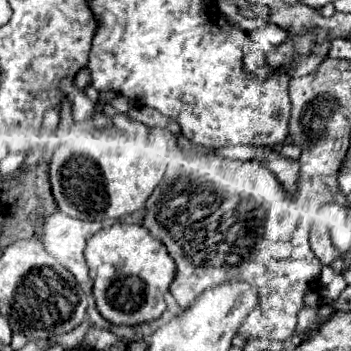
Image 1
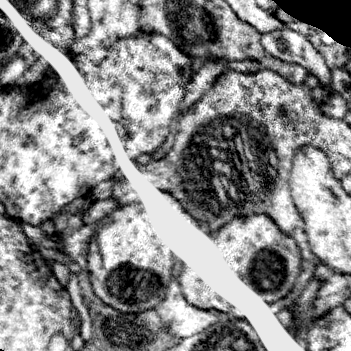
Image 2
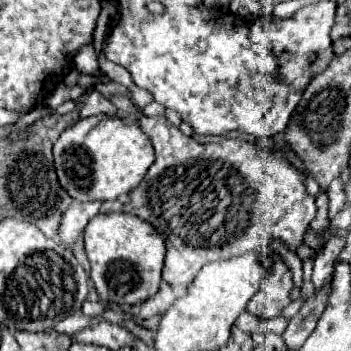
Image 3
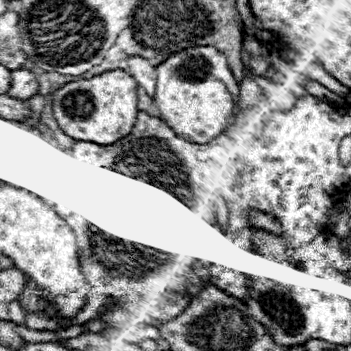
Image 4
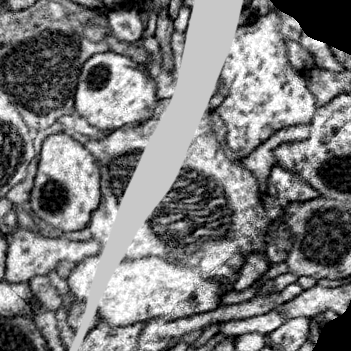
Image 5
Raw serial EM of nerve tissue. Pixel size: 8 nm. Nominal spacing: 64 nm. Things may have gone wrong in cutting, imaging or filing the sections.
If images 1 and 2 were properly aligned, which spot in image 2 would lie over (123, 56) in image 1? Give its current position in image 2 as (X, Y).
(32, 194)

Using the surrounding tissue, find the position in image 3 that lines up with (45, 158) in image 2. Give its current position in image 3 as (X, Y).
(165, 43)

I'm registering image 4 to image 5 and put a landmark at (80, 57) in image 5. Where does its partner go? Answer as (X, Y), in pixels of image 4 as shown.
(203, 40)

